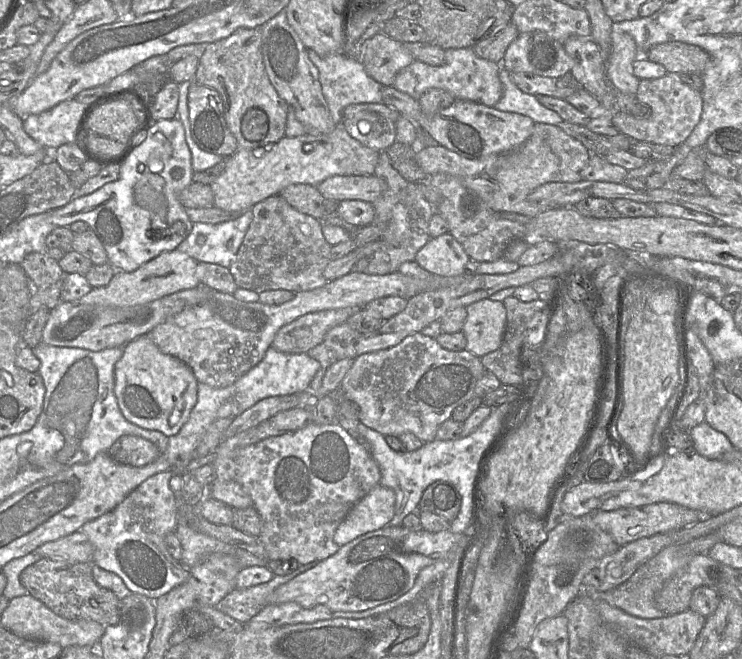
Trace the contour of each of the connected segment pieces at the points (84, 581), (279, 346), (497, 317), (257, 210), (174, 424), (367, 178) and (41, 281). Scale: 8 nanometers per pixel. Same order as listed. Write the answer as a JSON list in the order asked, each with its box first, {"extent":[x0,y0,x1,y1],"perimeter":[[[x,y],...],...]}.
[{"extent":[20,557,120,626],"perimeter":[[[43,557],[21,572],[20,582],[30,595],[63,618],[90,620],[104,626],[116,625],[119,622],[120,599],[112,591],[95,582],[91,565]]]},{"extent":[272,308,358,354],"perimeter":[[[339,308],[305,314],[282,326],[274,336],[272,347],[287,354],[307,353],[323,343],[326,333],[342,324],[358,308]]]},{"extent":[462,299,506,358],"perimeter":[[[481,299],[466,307],[467,317],[462,329],[466,350],[481,358],[497,350],[506,331],[506,309],[502,302]]]},{"extent":[229,194,331,293],"perimeter":[[[279,194],[251,208],[253,220],[229,270],[237,287],[257,292],[289,290],[295,293],[324,286],[324,270],[331,259],[331,245],[325,240],[319,219],[292,207]]]},{"extent":[114,336,199,438],"perimeter":[[[140,336],[124,346],[123,355],[115,364],[114,377],[114,393],[124,417],[141,428],[160,431],[168,438],[179,433],[198,400],[199,382],[190,367],[160,351],[147,336]]]},{"extent":[316,175,387,203],"perimeter":[[[335,175],[331,176],[316,188],[325,199],[335,200],[363,200],[373,203],[387,189],[386,182],[375,175]]]},{"extent":[21,252,66,289],"perimeter":[[[31,252],[25,256],[21,267],[30,279],[34,289],[45,289],[62,280],[66,275],[58,261],[46,253]]]}]

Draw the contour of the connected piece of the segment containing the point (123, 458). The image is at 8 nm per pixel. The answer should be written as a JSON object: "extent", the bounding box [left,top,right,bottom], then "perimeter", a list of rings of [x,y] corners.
{"extent":[107,435,161,467],"perimeter":[[[135,435],[121,436],[107,453],[114,461],[133,467],[145,466],[161,455],[155,444]]]}

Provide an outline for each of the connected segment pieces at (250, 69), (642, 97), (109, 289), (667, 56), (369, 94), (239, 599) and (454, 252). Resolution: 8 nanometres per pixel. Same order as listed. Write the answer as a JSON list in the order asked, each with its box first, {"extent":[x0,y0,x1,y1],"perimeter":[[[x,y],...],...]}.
[{"extent":[194,27,289,149],"perimeter":[[[261,27],[240,28],[229,37],[207,44],[198,59],[194,82],[217,91],[224,106],[224,116],[230,132],[237,140],[239,148],[255,149],[276,143],[285,137],[289,105],[271,84],[263,64],[261,53]]]},{"extent":[612,75,703,147],"perimeter":[[[669,75],[656,79],[641,79],[635,96],[639,102],[650,107],[652,113],[649,118],[639,119],[621,111],[612,113],[612,123],[617,131],[635,141],[677,147],[685,142],[700,121],[703,108],[702,94],[682,83],[680,79],[674,79]]]},{"extent":[75,249,198,306],"perimeter":[[[177,249],[163,252],[132,272],[116,271],[110,283],[92,290],[75,303],[103,306],[136,306],[146,304],[164,296],[197,287],[198,262]]]},{"extent":[646,41,710,75],"perimeter":[[[679,41],[653,45],[646,58],[665,67],[670,73],[696,73],[701,75],[710,61],[702,48]]]},{"extent":[307,49,383,124],"perimeter":[[[307,49],[307,54],[318,70],[322,93],[335,124],[341,122],[344,109],[351,104],[382,103],[383,85],[367,74],[358,59],[348,57],[343,53],[321,56],[312,49]]]},{"extent":[215,562,319,624],"perimeter":[[[319,562],[300,565],[295,571],[274,576],[270,581],[245,589],[234,589],[215,607],[236,621],[247,624],[259,611],[269,604],[270,596],[281,585],[293,580],[298,575],[308,571]]]},{"extent":[415,232,469,277],"perimeter":[[[449,232],[430,238],[415,256],[415,261],[423,269],[446,277],[463,274],[469,259],[461,244]]]}]

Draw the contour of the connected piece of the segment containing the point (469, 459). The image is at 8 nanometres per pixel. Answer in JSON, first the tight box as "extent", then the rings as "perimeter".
{"extent":[357,403,519,534],"perimeter":[[[519,403],[510,406],[503,404],[491,408],[490,416],[471,434],[455,440],[433,440],[424,443],[415,451],[397,452],[392,450],[385,436],[365,426],[357,425],[359,435],[368,442],[371,455],[379,466],[380,484],[391,488],[396,495],[394,516],[388,526],[401,526],[403,519],[417,512],[421,496],[425,489],[436,481],[447,481],[458,488],[462,501],[458,516],[450,524],[450,530],[456,534],[468,534],[471,520],[471,490],[477,466],[483,454],[491,448],[506,429],[508,421],[516,413]]]}

